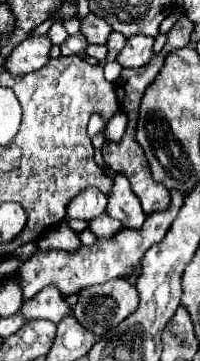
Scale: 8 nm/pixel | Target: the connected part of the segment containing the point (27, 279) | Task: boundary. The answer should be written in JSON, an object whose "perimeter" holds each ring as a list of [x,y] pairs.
{"perimeter":[[[170,193],[170,195],[174,201],[174,205],[170,207],[170,213],[154,213],[154,217],[148,217],[144,221],[142,229],[120,229],[118,233],[114,233],[114,237],[96,239],[96,243],[92,247],[82,245],[82,249],[78,249],[74,255],[66,253],[66,251],[42,251],[42,249],[38,249],[34,253],[34,257],[30,257],[28,261],[24,261],[24,265],[18,267],[24,299],[30,299],[34,293],[38,293],[40,289],[44,289],[48,285],[56,285],[58,291],[68,297],[68,295],[74,295],[88,285],[106,283],[112,279],[124,279],[124,281],[134,283],[136,265],[140,263],[140,259],[144,257],[144,253],[152,245],[162,241],[170,223],[174,221],[178,209],[182,207],[184,197],[178,197],[178,193]]]}

